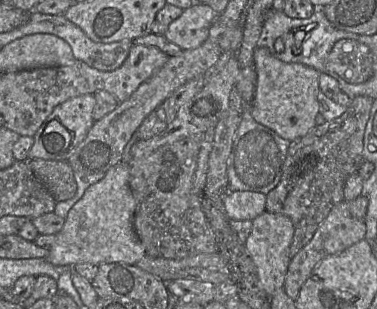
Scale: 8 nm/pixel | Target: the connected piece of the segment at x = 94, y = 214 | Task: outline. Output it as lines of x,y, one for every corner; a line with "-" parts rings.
120,162
110,168
105,176
90,186
82,198
69,210
61,231
56,235
54,244
49,249
46,260
56,266
75,266
89,263
93,265
126,263
136,265
146,253
145,248
134,230
136,202
129,186
129,164

